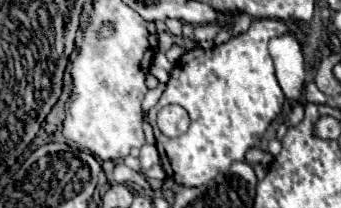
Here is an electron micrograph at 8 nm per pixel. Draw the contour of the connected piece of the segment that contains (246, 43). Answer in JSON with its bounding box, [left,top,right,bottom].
[149,18,287,186]

